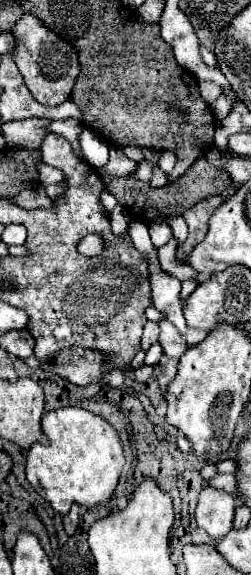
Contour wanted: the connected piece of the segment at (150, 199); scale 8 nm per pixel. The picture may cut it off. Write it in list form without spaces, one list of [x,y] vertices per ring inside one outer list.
[[[199,157],[199,161],[195,161],[195,165],[191,169],[187,169],[187,173],[183,173],[183,177],[179,177],[177,181],[167,183],[159,189],[153,189],[145,181],[139,181],[133,175],[127,175],[127,177],[111,179],[107,185],[107,191],[113,193],[115,199],[121,205],[125,205],[133,217],[141,217],[145,223],[157,223],[161,219],[167,221],[169,215],[181,215],[185,209],[189,209],[191,205],[199,203],[205,197],[213,197],[217,193],[223,193],[223,189],[227,187],[229,181],[231,181],[231,177],[225,169],[209,163],[207,157]]]

